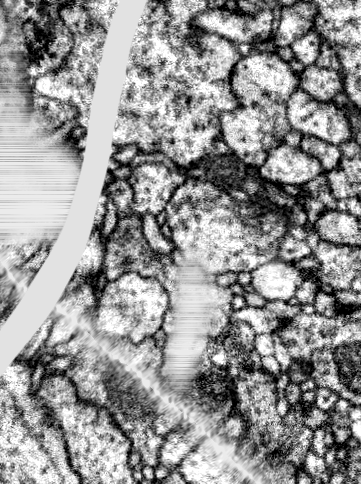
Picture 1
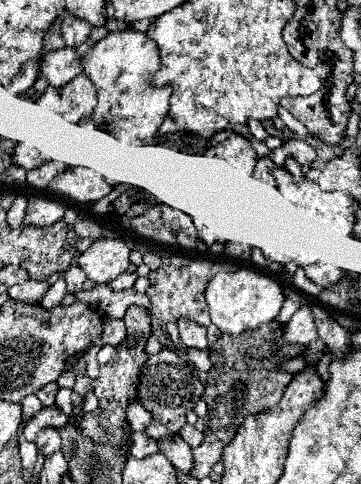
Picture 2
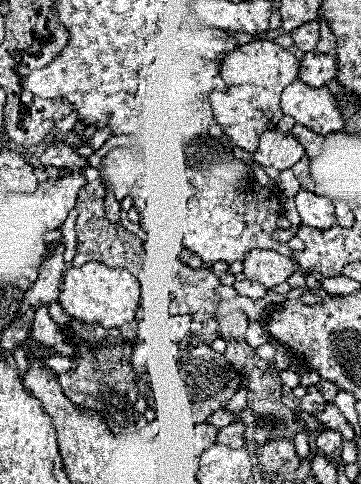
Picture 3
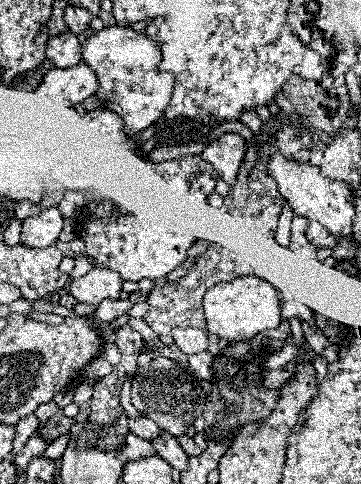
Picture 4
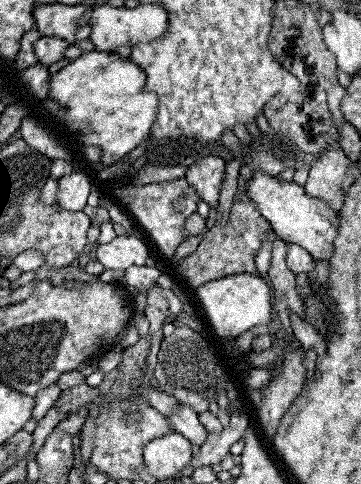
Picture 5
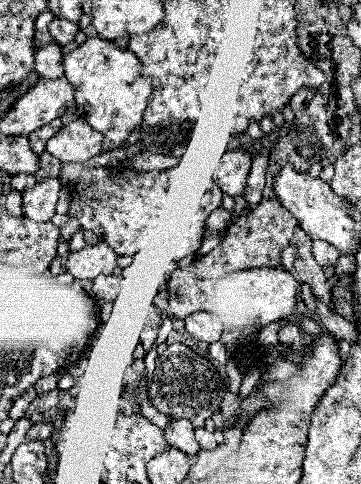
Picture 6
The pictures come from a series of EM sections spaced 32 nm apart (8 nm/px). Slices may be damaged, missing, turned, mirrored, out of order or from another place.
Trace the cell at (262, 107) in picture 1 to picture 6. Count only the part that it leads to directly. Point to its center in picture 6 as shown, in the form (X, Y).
(111, 93)

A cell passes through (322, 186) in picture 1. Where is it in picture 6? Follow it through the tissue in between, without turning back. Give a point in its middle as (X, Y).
(49, 167)

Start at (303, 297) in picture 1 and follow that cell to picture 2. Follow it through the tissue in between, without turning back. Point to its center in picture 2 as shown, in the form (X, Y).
(76, 280)

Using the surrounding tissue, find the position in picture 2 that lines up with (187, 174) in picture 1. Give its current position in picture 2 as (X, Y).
(202, 149)

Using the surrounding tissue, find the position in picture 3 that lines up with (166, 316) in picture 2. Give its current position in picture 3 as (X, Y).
(202, 317)

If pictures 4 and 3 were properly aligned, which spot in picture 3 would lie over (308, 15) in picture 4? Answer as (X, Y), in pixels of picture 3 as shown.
(42, 33)

